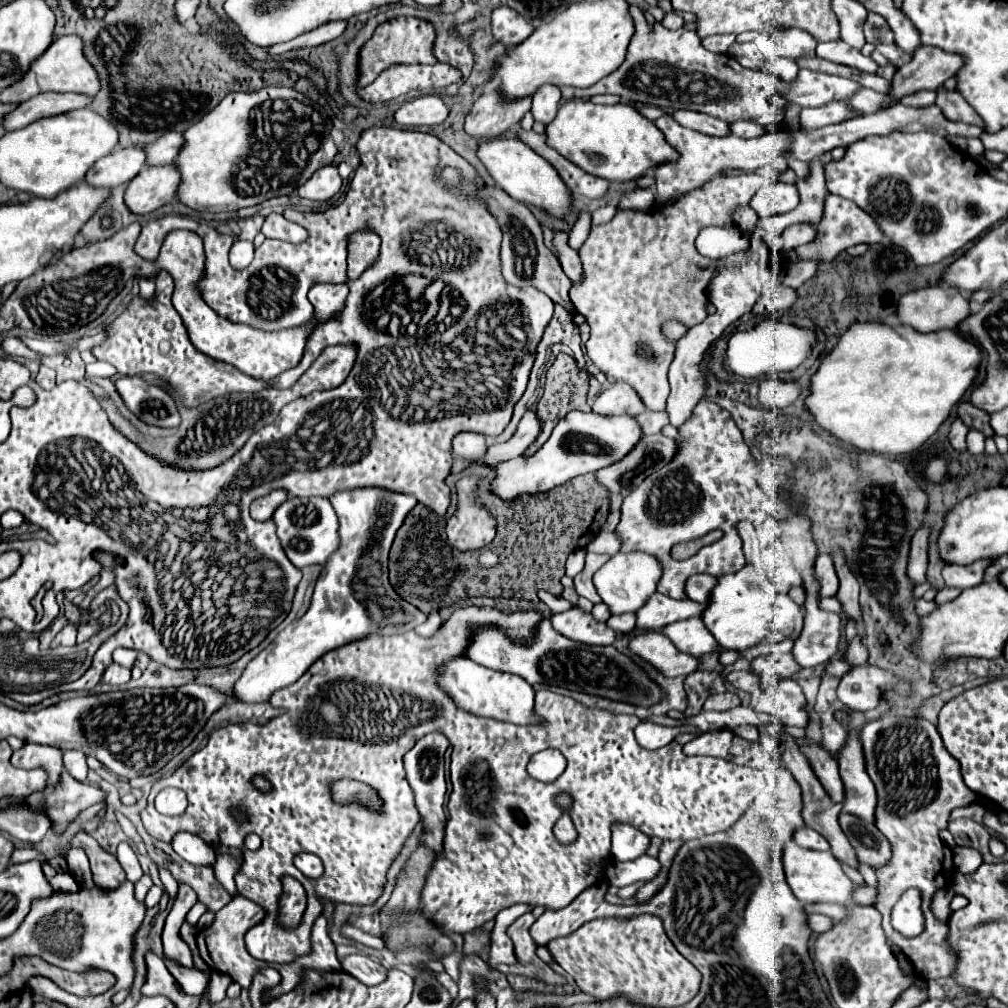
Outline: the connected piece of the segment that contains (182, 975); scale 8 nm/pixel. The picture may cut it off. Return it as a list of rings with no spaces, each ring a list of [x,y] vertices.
[[[165,961],[167,963],[167,969],[171,971],[171,975],[177,979],[177,983],[181,985],[181,989],[187,993],[187,995],[201,995],[205,991],[205,985],[207,985],[207,975],[203,971],[197,971],[197,969],[179,969],[179,965],[173,965],[173,961]]]

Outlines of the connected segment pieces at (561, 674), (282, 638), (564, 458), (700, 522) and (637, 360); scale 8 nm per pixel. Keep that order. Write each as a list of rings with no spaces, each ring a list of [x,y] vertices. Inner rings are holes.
[[[549,619],[541,621],[535,641],[527,647],[517,645],[503,635],[505,633],[501,633],[497,627],[477,627],[471,649],[467,649],[467,657],[493,671],[515,673],[531,685],[557,685],[571,691],[605,697],[611,701],[631,703],[637,707],[651,707],[665,699],[665,691],[629,655],[623,655],[615,647],[593,647],[579,641],[571,641],[557,633]]]
[[[363,487],[337,491],[329,501],[339,517],[341,545],[325,563],[321,577],[315,583],[315,593],[307,613],[289,623],[243,671],[235,685],[241,701],[269,701],[275,691],[295,683],[321,655],[339,645],[357,641],[369,633],[405,633],[427,619],[417,607],[401,599],[389,583],[389,549],[405,515],[417,505],[417,499],[389,489]],[[373,527],[379,527],[377,533],[373,533]]]
[[[571,411],[555,425],[551,437],[543,445],[541,451],[537,451],[531,457],[517,457],[513,461],[505,461],[495,467],[497,477],[493,479],[493,491],[501,499],[515,499],[523,493],[539,493],[553,489],[577,475],[595,473],[603,467],[609,467],[617,461],[621,461],[641,439],[641,427],[635,421],[635,417],[629,415],[599,415],[599,413],[583,413],[583,411]]]
[[[701,401],[693,417],[679,429],[683,441],[679,443],[677,457],[671,461],[671,465],[663,467],[661,471],[655,471],[646,477],[633,489],[621,505],[621,521],[617,525],[617,535],[621,537],[621,551],[629,549],[643,549],[645,553],[653,553],[661,563],[663,563],[663,577],[659,581],[657,591],[671,597],[671,599],[687,599],[685,595],[685,581],[695,575],[695,573],[709,573],[709,575],[727,575],[727,573],[737,573],[739,569],[745,567],[745,555],[741,549],[741,537],[737,533],[737,523],[739,521],[763,521],[769,515],[769,505],[767,505],[767,495],[757,483],[759,477],[759,465],[755,457],[751,455],[747,443],[743,441],[741,431],[737,429],[733,417],[729,411],[721,409],[713,401]],[[719,529],[725,533],[723,539],[717,543],[711,543],[703,547],[697,555],[689,557],[687,561],[675,561],[671,557],[671,547],[675,543],[683,543],[693,537],[701,537],[707,531]]]
[[[741,173],[737,177],[727,177],[727,175],[715,177],[703,187],[685,193],[677,203],[663,207],[659,211],[653,213],[619,211],[609,223],[593,225],[587,241],[579,249],[579,257],[583,263],[583,281],[579,285],[577,283],[571,285],[569,297],[577,313],[581,313],[591,327],[591,337],[587,341],[587,355],[605,375],[633,385],[633,389],[637,389],[639,397],[645,401],[647,409],[651,411],[665,411],[665,401],[669,395],[667,369],[675,353],[675,345],[665,341],[665,337],[661,337],[661,321],[677,319],[677,321],[685,321],[685,325],[689,327],[701,323],[707,317],[705,313],[705,305],[709,303],[707,287],[715,277],[717,269],[723,265],[741,265],[747,255],[747,253],[735,253],[725,259],[713,261],[699,255],[695,251],[693,241],[699,235],[699,229],[705,225],[719,225],[719,227],[731,225],[729,213],[737,205],[749,205],[753,193],[757,193],[761,185],[763,185],[763,177],[757,173]]]

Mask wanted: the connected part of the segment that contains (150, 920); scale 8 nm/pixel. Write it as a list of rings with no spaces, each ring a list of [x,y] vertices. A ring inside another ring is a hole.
[[[153,907],[147,911],[145,921],[135,937],[135,981],[133,987],[137,987],[137,991],[141,991],[143,983],[145,983],[145,955],[155,953],[155,955],[163,955],[163,945],[161,940],[161,931],[163,931],[163,919],[166,919],[171,908],[167,908],[164,912],[159,911],[159,907]]]

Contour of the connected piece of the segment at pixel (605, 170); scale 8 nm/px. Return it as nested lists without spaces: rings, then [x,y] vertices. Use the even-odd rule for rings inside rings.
[[[571,99],[563,103],[555,119],[545,129],[547,145],[585,173],[607,181],[635,181],[661,161],[673,161],[677,153],[665,141],[663,133],[631,105],[595,105],[591,101]]]

